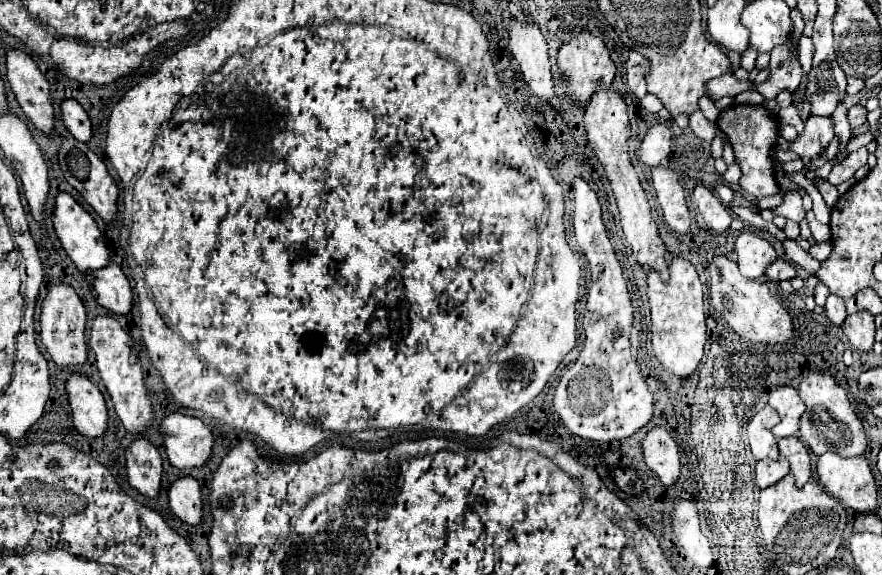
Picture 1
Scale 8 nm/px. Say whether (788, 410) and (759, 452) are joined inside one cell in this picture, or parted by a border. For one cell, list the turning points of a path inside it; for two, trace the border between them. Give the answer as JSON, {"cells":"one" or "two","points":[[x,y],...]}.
{"cells":"two","points":[[768,404],[773,409],[775,409],[775,411],[777,411],[780,417],[780,423],[773,429],[773,433],[775,434],[775,437],[778,440]]}

